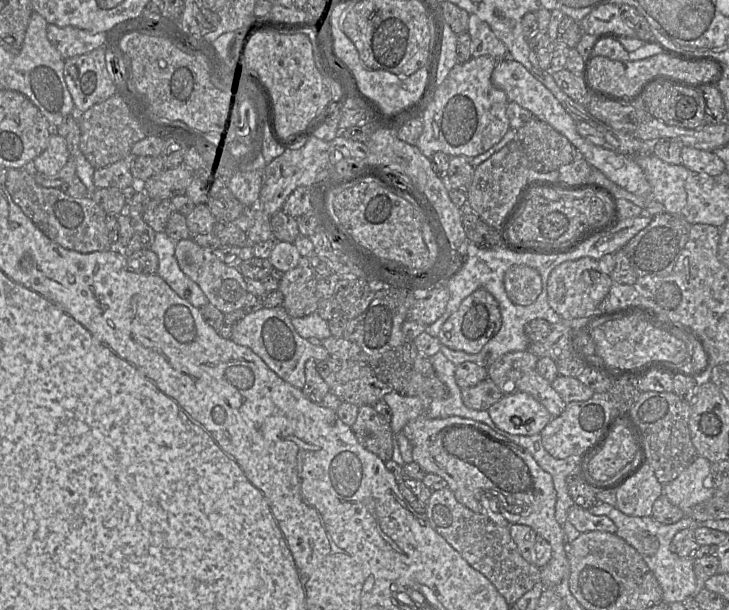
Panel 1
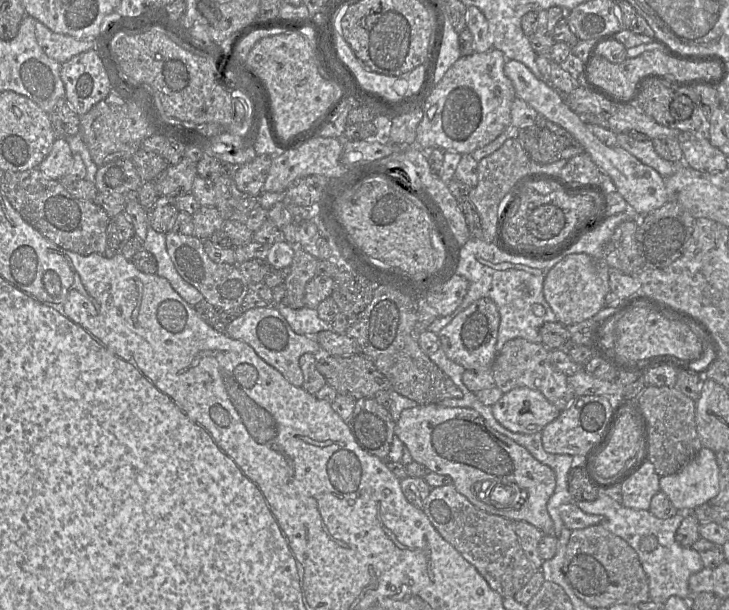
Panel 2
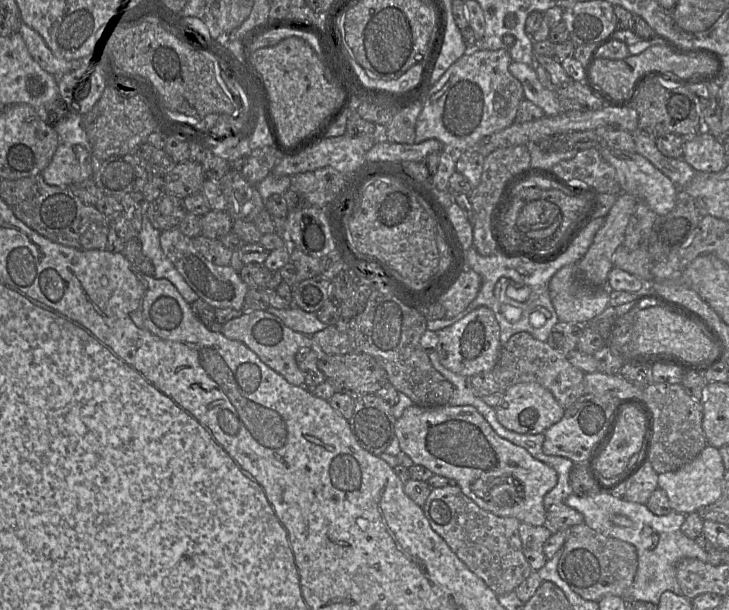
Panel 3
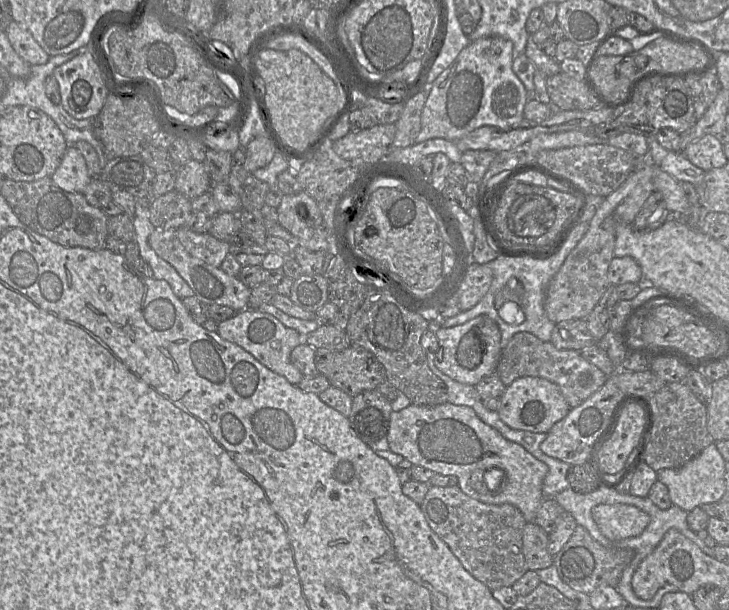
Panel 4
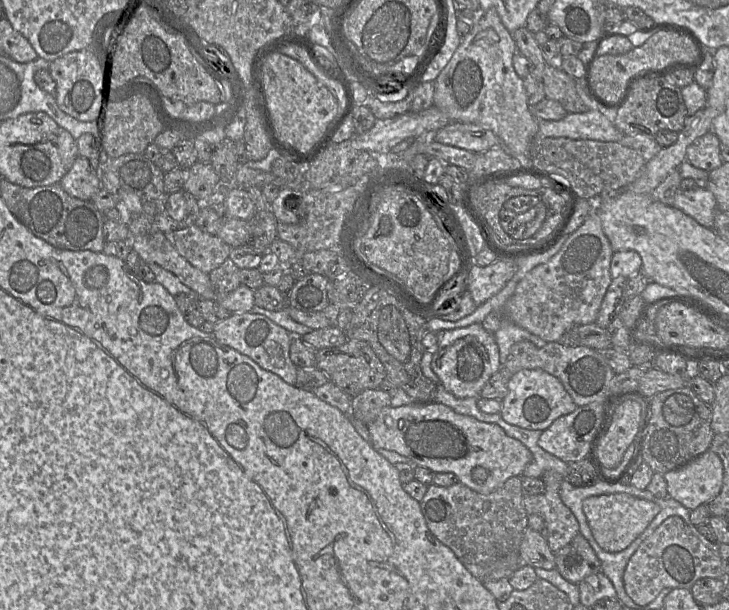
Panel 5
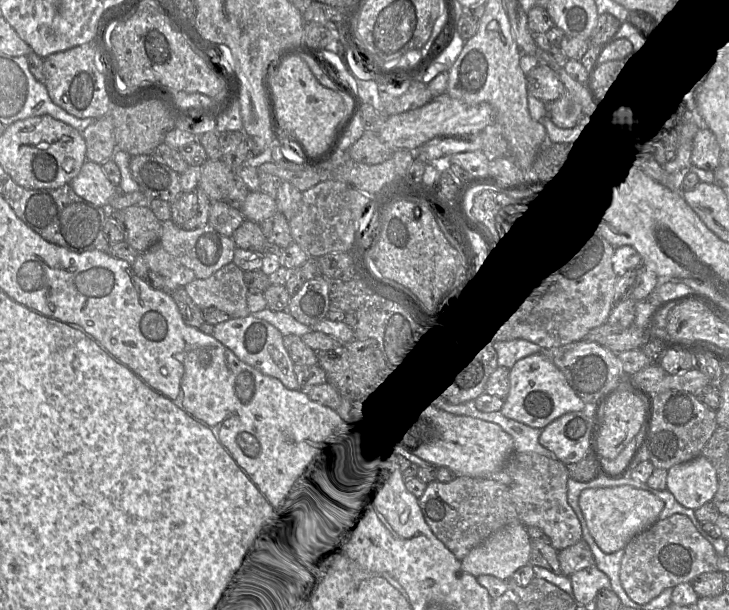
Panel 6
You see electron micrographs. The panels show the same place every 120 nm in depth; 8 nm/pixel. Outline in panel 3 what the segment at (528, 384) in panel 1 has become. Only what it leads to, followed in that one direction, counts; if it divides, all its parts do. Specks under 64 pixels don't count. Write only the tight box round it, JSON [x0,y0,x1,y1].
[492,332,585,409]

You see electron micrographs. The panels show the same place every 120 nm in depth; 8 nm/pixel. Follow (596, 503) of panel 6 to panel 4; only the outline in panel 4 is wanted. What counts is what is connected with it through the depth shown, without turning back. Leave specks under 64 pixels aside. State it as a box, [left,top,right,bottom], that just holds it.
[592,504,650,541]

